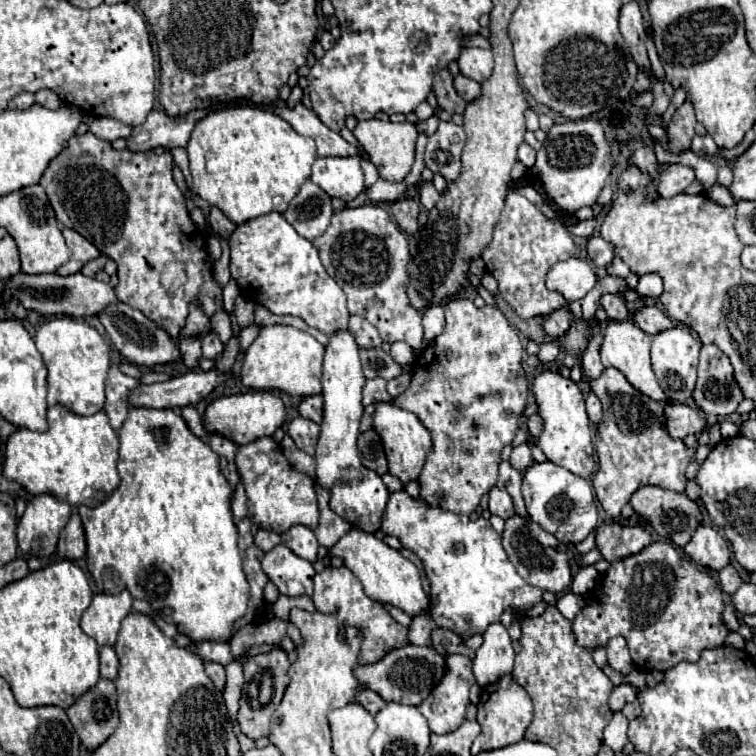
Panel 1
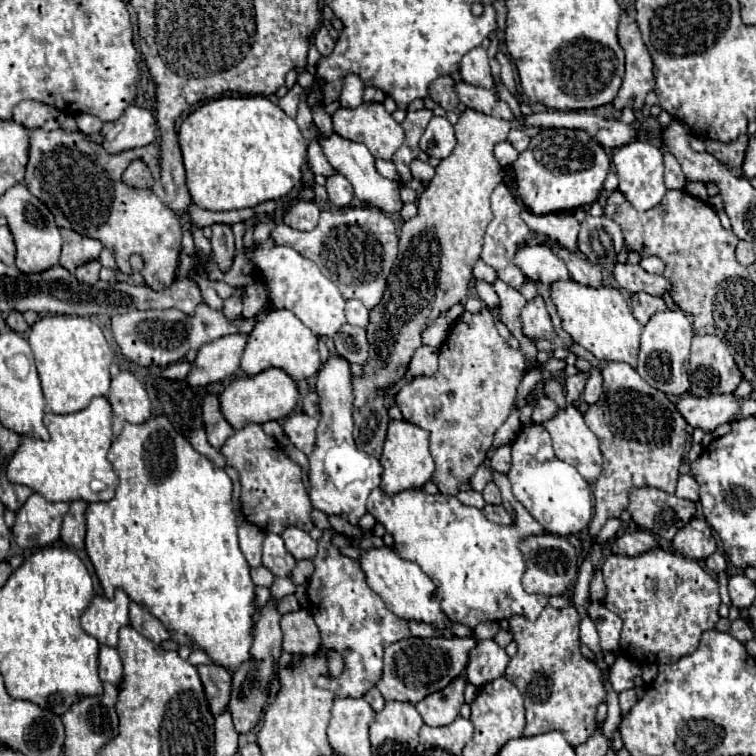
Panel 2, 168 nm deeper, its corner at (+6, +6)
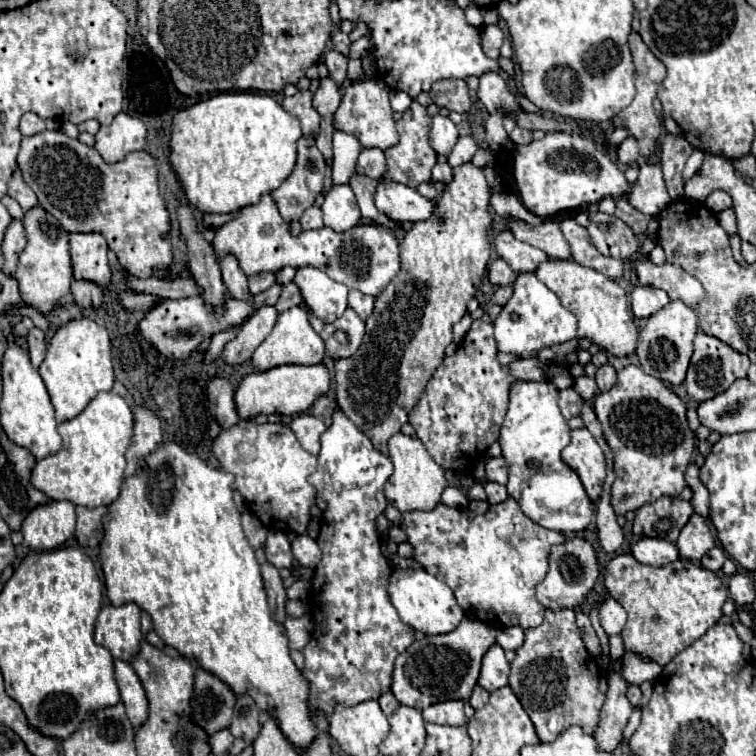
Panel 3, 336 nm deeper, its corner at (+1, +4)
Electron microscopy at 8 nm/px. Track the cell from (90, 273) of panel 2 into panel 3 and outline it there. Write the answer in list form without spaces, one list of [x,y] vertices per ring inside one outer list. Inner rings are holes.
[[[72,281],[72,297],[84,309],[102,305],[102,289],[92,281]]]

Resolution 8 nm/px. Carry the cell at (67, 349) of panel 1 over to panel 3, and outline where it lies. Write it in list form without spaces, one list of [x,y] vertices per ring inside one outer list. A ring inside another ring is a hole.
[[[82,317],[72,319],[70,323],[62,325],[52,339],[48,341],[46,357],[40,365],[40,377],[48,389],[52,405],[56,409],[56,421],[64,423],[74,419],[84,411],[84,407],[100,393],[110,391],[114,383],[114,369],[112,369],[112,351],[110,351],[110,337],[102,325],[96,321]]]

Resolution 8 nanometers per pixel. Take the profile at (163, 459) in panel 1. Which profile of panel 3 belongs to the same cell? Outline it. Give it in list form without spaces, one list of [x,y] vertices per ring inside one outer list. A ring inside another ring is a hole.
[[[164,443],[158,447],[158,451],[150,453],[146,459],[146,469],[138,471],[136,475],[132,475],[130,479],[124,481],[120,497],[108,507],[108,515],[104,517],[104,529],[106,529],[106,537],[100,545],[100,561],[102,561],[102,571],[104,571],[104,581],[106,581],[106,595],[110,599],[110,603],[114,607],[120,607],[124,603],[134,603],[138,605],[142,611],[150,613],[152,617],[152,625],[156,635],[170,647],[174,647],[180,655],[194,659],[204,671],[210,671],[212,675],[218,675],[218,679],[222,679],[232,691],[234,695],[250,695],[260,711],[270,711],[272,717],[276,719],[280,731],[284,733],[284,737],[298,749],[306,749],[310,747],[310,743],[320,735],[316,723],[312,721],[312,711],[310,711],[310,703],[308,703],[308,693],[310,693],[310,681],[304,677],[304,673],[296,667],[296,663],[290,657],[290,649],[288,649],[288,637],[286,637],[286,629],[282,623],[276,623],[276,619],[272,617],[272,611],[268,607],[268,597],[264,591],[264,583],[262,583],[262,575],[260,575],[260,565],[254,557],[254,549],[250,547],[242,525],[240,525],[240,513],[234,505],[232,499],[232,481],[234,475],[224,473],[220,469],[212,469],[208,467],[198,455],[188,453],[186,449],[182,449],[176,443]]]

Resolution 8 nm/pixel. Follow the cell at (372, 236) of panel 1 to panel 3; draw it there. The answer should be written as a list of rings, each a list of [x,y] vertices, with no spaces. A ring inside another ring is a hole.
[[[270,193],[262,195],[262,199],[254,205],[240,207],[236,219],[220,225],[214,231],[212,247],[218,261],[226,255],[234,255],[246,275],[280,271],[286,265],[296,269],[310,265],[328,273],[334,281],[374,297],[380,295],[400,271],[400,249],[392,229],[382,225],[356,225],[350,231],[336,233],[330,227],[322,227],[318,231],[302,231],[294,237],[280,217],[276,201]]]

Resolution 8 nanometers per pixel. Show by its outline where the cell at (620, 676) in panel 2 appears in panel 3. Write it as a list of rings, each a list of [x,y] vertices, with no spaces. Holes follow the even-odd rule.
[[[630,651],[624,653],[624,657],[622,657],[622,675],[630,685],[654,681],[654,679],[658,679],[660,673],[662,673],[662,667],[658,663],[654,663],[652,659],[646,659],[642,655],[634,655]]]

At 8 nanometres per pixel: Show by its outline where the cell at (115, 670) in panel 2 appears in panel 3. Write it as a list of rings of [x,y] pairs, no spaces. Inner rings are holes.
[[[116,659],[114,667],[116,667],[116,683],[120,687],[120,697],[126,707],[126,715],[128,715],[130,723],[134,723],[134,727],[138,729],[148,719],[146,691],[130,663]]]

